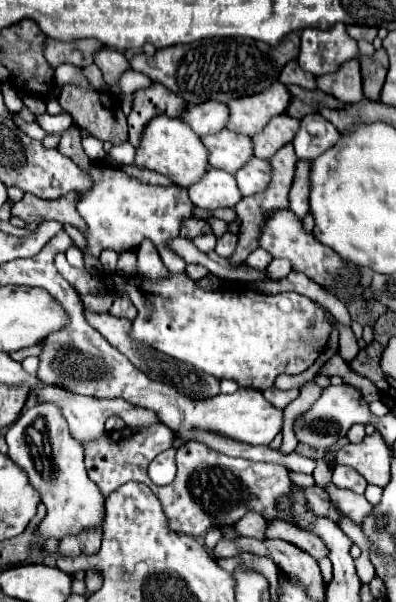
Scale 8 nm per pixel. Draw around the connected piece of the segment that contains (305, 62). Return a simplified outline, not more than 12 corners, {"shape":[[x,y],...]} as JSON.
{"shape":[[337,23],[301,33],[299,65],[315,77],[357,57]]}

